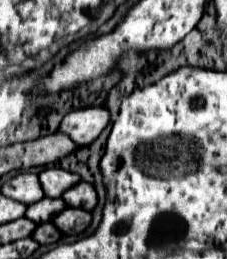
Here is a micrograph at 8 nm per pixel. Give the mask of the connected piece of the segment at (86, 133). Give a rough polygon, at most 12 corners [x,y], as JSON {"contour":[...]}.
{"contour":[[105,107],[67,113],[59,133],[93,143],[109,123]]}

